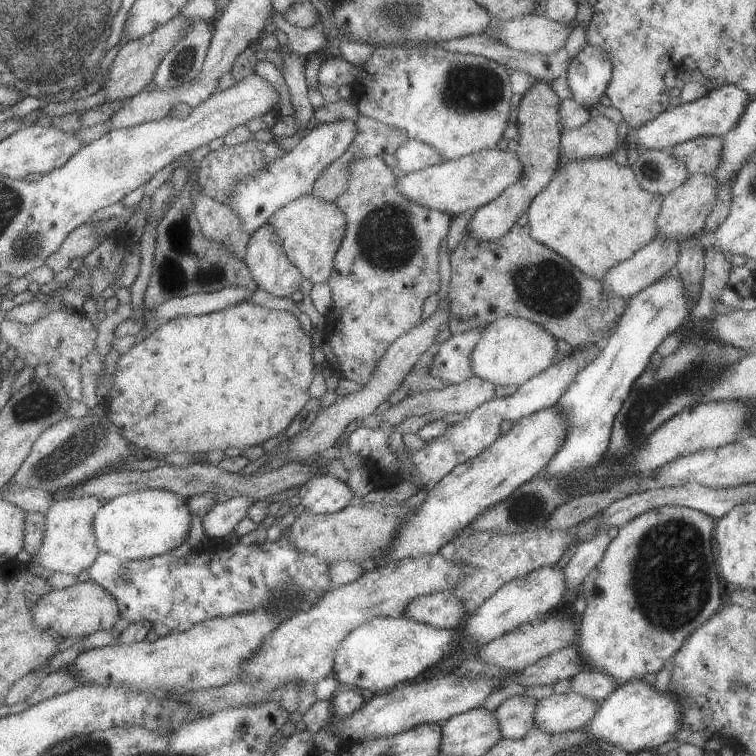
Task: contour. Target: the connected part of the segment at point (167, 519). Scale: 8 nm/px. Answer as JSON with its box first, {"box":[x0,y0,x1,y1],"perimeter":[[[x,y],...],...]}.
{"box":[92,489,192,560],"perimeter":[[[163,489],[136,490],[106,500],[92,520],[96,548],[122,560],[143,560],[170,553],[186,541],[192,514],[186,500]]]}

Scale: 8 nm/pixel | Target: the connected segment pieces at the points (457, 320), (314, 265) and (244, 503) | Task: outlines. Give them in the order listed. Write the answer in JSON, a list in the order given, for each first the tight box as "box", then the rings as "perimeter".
[{"box":[447,223,627,348],"perimeter":[[[515,223],[508,234],[498,240],[476,240],[466,232],[450,254],[452,280],[447,299],[450,302],[449,329],[452,335],[485,328],[504,316],[521,317],[546,328],[554,338],[566,341],[573,348],[584,348],[598,342],[598,332],[603,332],[603,339],[606,339],[627,308],[627,300],[606,296],[602,282],[581,272],[558,252],[533,240],[529,225]]]},{"box":[266,193,347,284],"perimeter":[[[309,193],[276,210],[266,224],[274,228],[274,234],[278,234],[280,238],[282,250],[300,270],[304,280],[307,279],[312,284],[327,283],[334,270],[336,252],[340,249],[347,230],[346,216],[334,202],[324,202]]]},{"box":[202,496,257,543],"perimeter":[[[236,496],[226,502],[218,502],[210,512],[202,517],[204,535],[210,543],[223,540],[244,520],[248,510],[257,502],[250,496]]]}]

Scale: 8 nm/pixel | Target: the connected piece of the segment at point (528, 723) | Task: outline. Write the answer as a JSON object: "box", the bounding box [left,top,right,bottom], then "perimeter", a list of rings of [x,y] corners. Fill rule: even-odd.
{"box":[494,694,537,739],"perimeter":[[[526,694],[517,695],[502,702],[494,711],[504,739],[523,739],[536,729],[537,700]]]}

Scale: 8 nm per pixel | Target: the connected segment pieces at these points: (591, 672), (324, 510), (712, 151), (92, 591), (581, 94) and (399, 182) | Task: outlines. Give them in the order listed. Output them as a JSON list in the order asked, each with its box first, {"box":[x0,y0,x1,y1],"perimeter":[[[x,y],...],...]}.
[{"box":[570,667,618,703],"perimeter":[[[586,667],[583,672],[576,674],[570,679],[572,686],[570,690],[600,703],[606,700],[618,687],[616,680],[610,678],[608,674]]]},{"box":[298,475,356,514],"perimeter":[[[317,475],[308,480],[298,491],[300,510],[313,514],[330,514],[342,511],[356,501],[355,495],[342,482],[331,475]]]},{"box":[668,137,722,175],"perimeter":[[[722,137],[696,138],[676,144],[668,152],[686,164],[686,170],[690,175],[714,175],[714,170],[720,166]]]},{"box":[30,582,120,638],"perimeter":[[[79,582],[63,590],[53,589],[30,608],[32,610],[32,622],[38,630],[54,630],[64,638],[78,636],[88,637],[89,635],[114,629],[114,625],[120,620],[118,604],[116,600],[96,582]]]},{"box":[567,45,612,113],"perimeter":[[[588,45],[571,59],[567,80],[572,100],[593,113],[611,79],[612,62],[604,50]]]},{"box":[396,147,522,216],"perimeter":[[[497,147],[410,172],[402,178],[396,178],[396,190],[398,194],[404,194],[410,202],[416,202],[418,206],[440,210],[450,216],[459,216],[462,212],[476,211],[489,204],[510,184],[516,184],[520,176],[522,164],[516,153]]]}]

